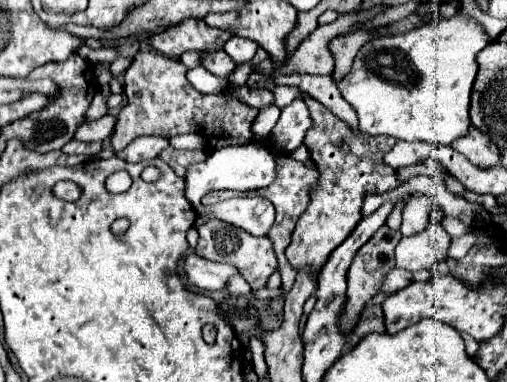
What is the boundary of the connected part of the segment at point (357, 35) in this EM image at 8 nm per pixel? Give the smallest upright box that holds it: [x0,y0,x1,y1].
[329,28,379,84]

